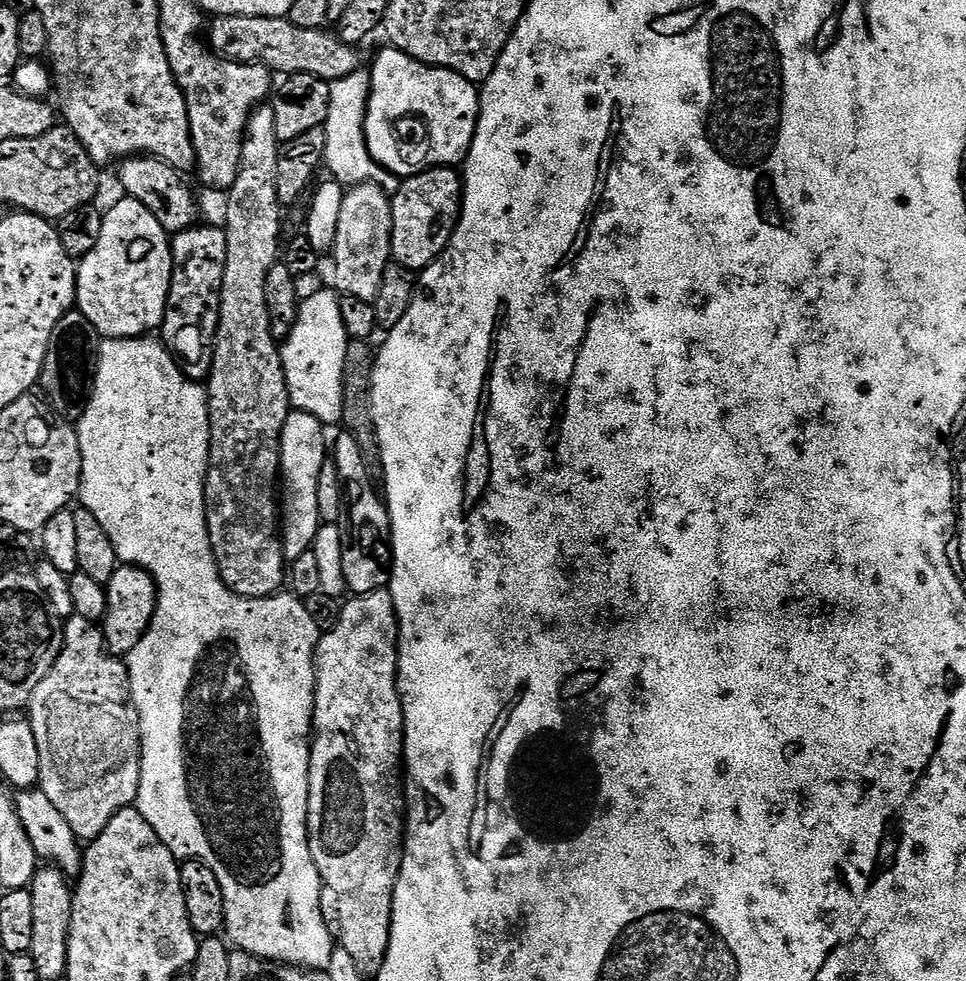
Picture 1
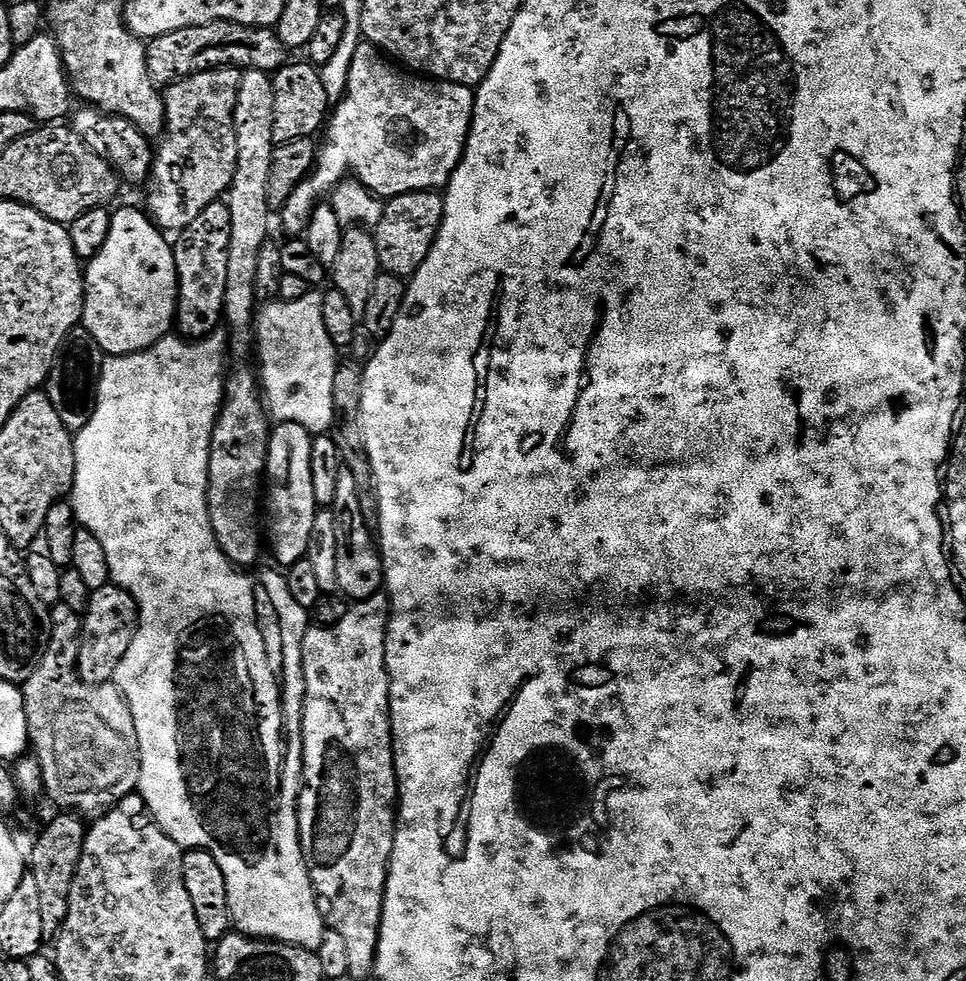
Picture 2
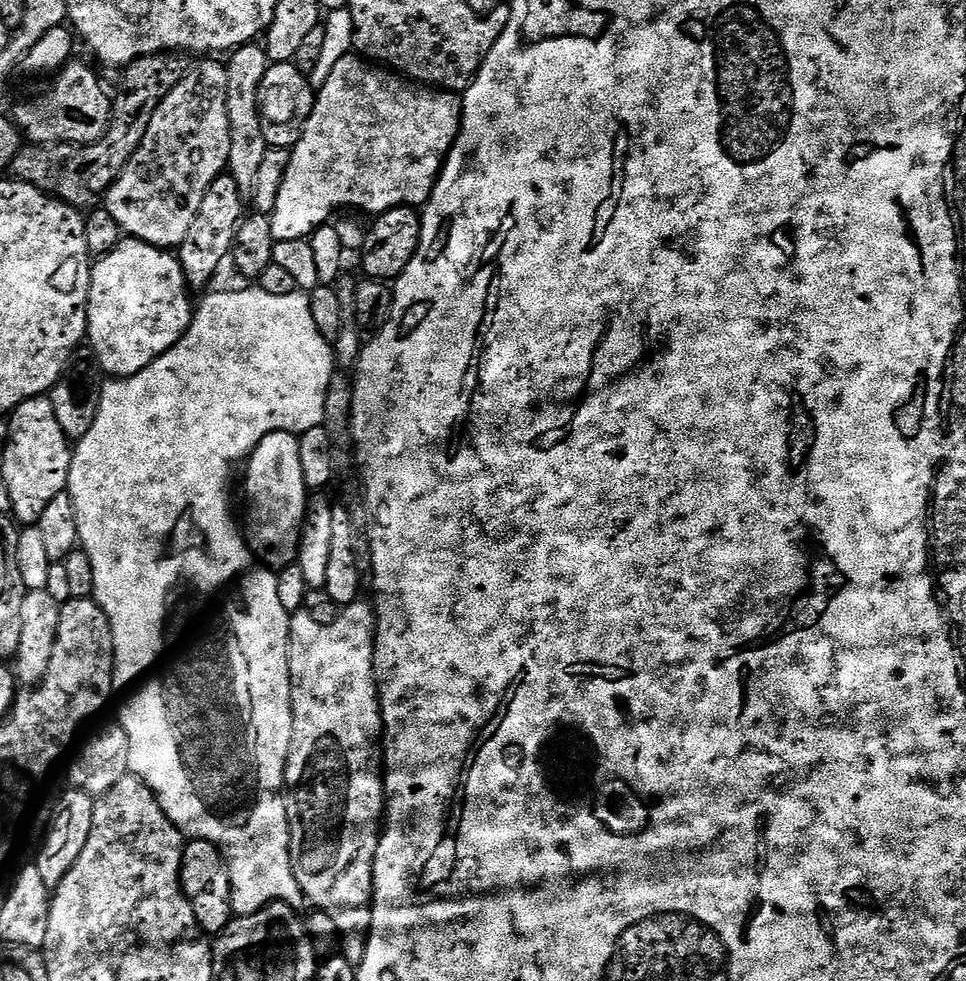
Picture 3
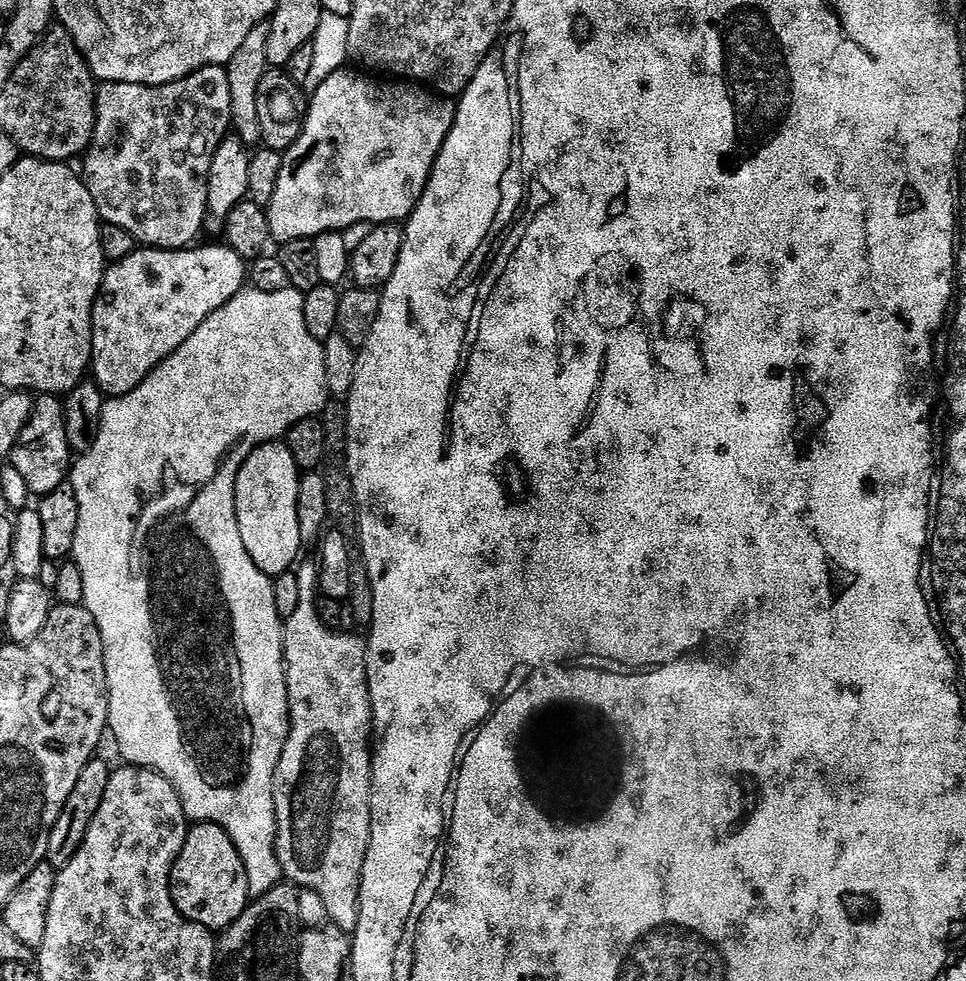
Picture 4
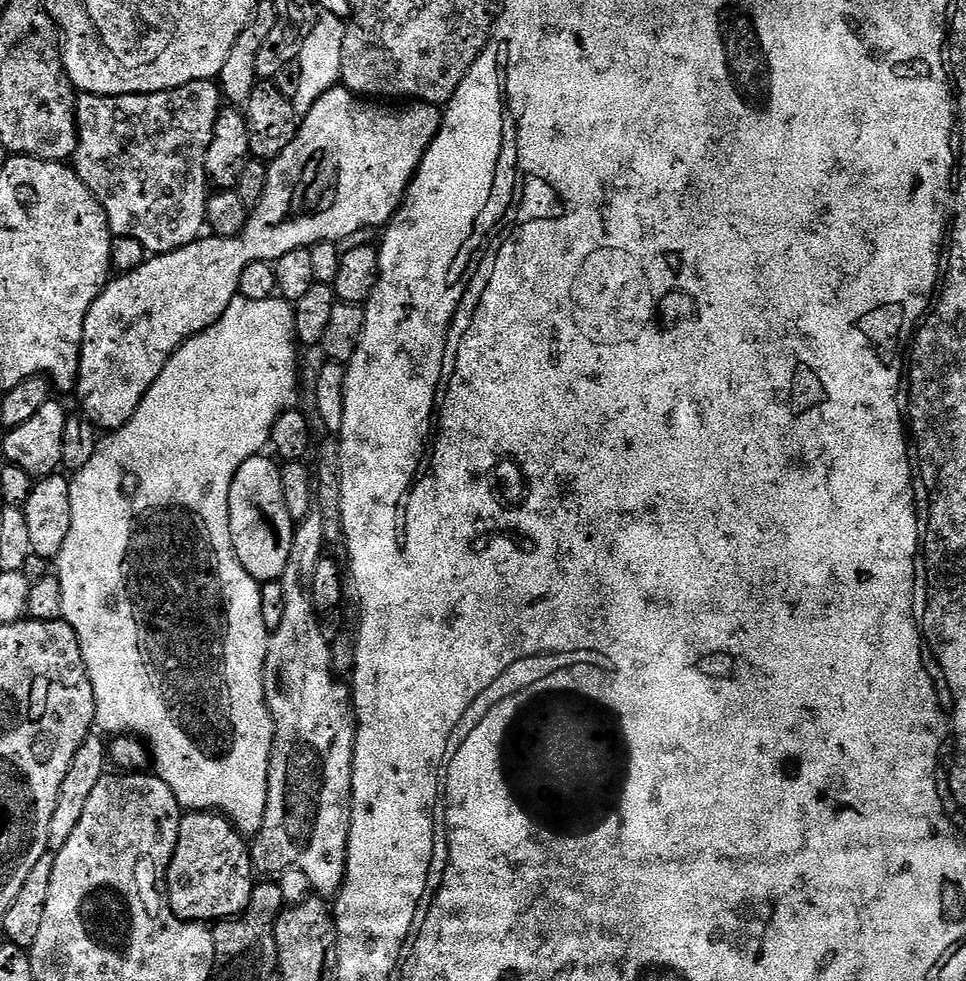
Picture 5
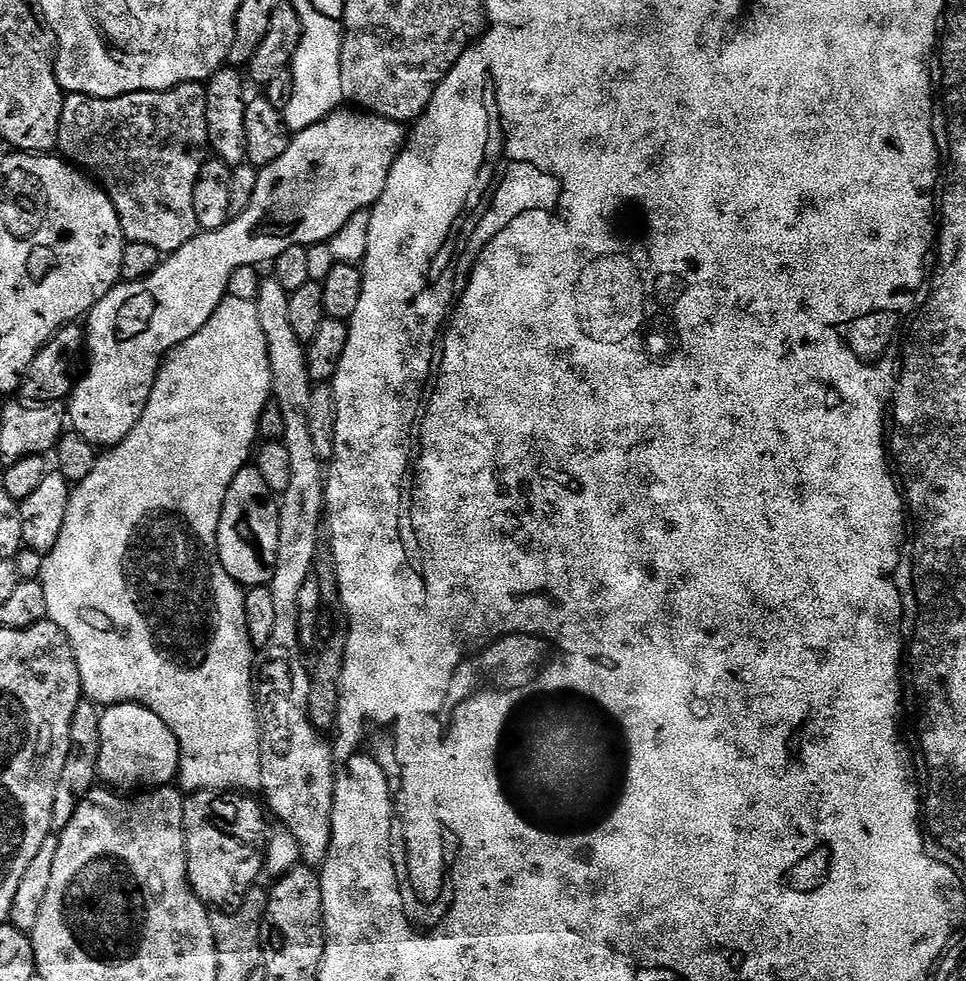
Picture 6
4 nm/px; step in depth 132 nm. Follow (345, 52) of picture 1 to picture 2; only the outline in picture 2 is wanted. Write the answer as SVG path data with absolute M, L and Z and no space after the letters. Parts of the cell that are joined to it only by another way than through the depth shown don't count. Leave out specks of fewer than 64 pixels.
M229 20L171 31L170 34L156 36L146 47L148 73L158 86L167 86L179 78L223 67L262 69L275 74L284 67L290 56L289 49L285 48L280 36L272 28L248 27L244 23Z

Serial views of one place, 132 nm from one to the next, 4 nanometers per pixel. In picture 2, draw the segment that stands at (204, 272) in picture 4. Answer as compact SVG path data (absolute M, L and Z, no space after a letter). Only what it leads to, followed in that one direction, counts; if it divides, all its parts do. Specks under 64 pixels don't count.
M120 208L112 212L112 225L110 226L110 235L106 237L106 246L98 250L98 254L90 261L87 261L86 271L84 273L84 314L82 317L82 327L90 330L94 334L94 342L102 349L105 357L110 356L129 356L135 352L146 350L154 346L164 336L173 331L176 322L176 263L172 253L173 245L170 240L164 236L165 233L150 219L147 211L139 212L136 208Z

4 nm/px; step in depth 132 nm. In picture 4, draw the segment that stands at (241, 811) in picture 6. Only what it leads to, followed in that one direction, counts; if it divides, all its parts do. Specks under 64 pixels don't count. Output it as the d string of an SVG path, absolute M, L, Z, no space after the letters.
M196 822L188 829L188 837L178 854L178 858L172 863L172 873L168 879L172 901L180 915L191 924L197 924L203 928L219 934L242 915L248 909L250 897L248 894L248 879L246 878L246 866L226 830L217 824Z

